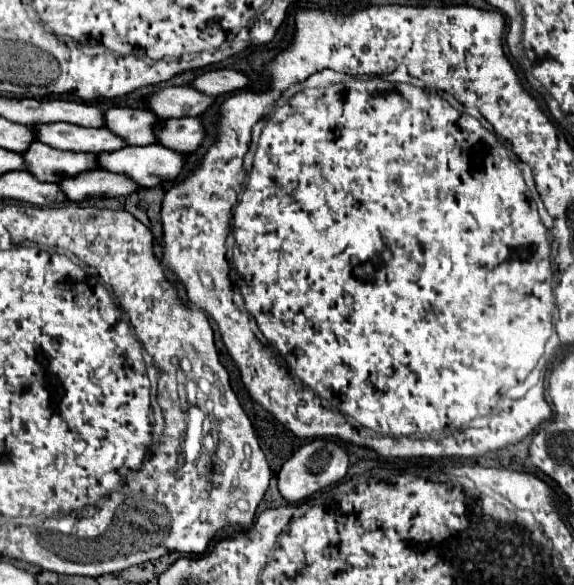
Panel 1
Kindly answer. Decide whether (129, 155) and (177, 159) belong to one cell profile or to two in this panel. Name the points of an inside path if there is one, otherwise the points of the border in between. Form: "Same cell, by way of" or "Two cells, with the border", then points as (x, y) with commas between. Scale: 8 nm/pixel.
Same cell, by way of (153, 154)

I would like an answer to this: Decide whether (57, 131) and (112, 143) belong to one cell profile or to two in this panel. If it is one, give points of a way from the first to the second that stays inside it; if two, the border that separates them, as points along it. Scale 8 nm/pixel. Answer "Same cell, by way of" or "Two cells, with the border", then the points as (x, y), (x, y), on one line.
Same cell, by way of (57, 128)

